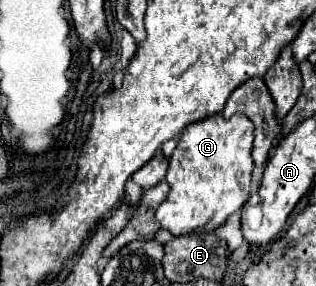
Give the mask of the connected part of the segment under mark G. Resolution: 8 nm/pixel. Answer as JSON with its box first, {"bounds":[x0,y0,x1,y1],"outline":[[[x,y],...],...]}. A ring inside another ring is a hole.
{"bounds":[155,115,255,235],"outline":[[[213,115],[191,123],[181,133],[169,159],[165,181],[171,189],[155,213],[161,227],[173,235],[185,235],[195,229],[213,231],[221,227],[229,215],[239,211],[251,191],[251,173],[255,167],[251,161],[253,139],[253,123],[249,123],[245,115],[233,115],[231,119]]]}

